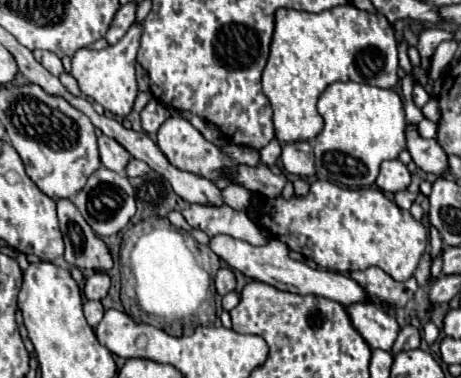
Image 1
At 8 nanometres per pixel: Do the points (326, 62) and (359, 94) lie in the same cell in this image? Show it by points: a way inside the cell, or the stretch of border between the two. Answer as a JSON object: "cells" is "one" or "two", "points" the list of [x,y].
{"cells":"two","points":[[311,142],[324,128],[324,119],[318,113],[317,102],[328,85],[337,82],[355,81],[356,83],[373,85],[382,89],[396,89]]}

